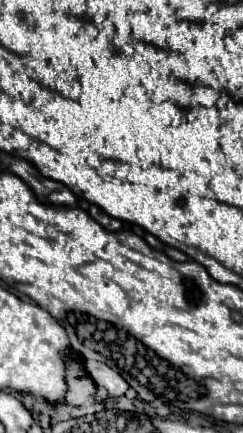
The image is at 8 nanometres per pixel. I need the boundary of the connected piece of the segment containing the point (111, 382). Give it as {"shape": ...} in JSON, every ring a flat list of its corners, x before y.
{"shape":[[85,361,85,369,95,379,97,385,101,385,101,387,105,387,109,391,111,397,121,397,121,395,127,393,127,389,129,389,127,381,117,371,113,371,111,367,107,367,105,363]]}

